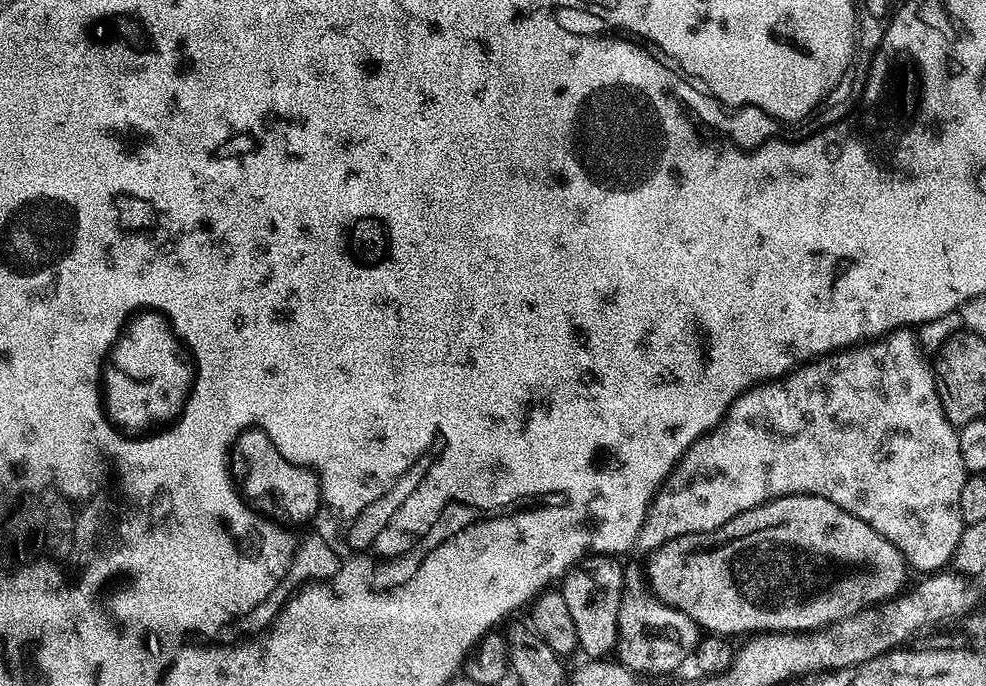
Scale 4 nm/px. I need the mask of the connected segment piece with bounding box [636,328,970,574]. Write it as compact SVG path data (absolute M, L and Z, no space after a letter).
M897 328L887 336L857 344L855 348L844 348L841 352L831 352L828 356L821 356L819 360L809 361L793 369L787 376L779 380L769 380L763 384L744 392L728 407L720 425L712 429L702 438L698 438L676 463L668 479L656 493L652 506L648 510L648 517L644 519L642 530L636 539L636 548L651 554L661 548L666 542L674 538L682 538L682 534L698 534L709 532L750 510L754 506L764 504L768 500L775 500L778 496L824 496L833 500L842 510L854 514L865 520L878 534L882 534L904 556L913 569L920 574L931 574L947 569L953 563L953 556L958 550L959 539L962 538L965 523L962 511L959 510L962 486L968 480L970 473L966 466L962 466L962 454L958 450L958 428L946 418L940 395L936 389L936 374L929 357L921 351L917 340L917 333L912 328Z

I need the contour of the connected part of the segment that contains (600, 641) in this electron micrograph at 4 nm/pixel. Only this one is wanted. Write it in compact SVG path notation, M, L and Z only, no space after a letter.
M595 554L583 559L562 581L566 606L574 617L582 652L588 658L608 658L617 651L619 608L623 598L624 567L619 559Z

